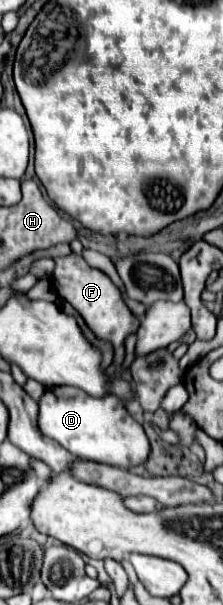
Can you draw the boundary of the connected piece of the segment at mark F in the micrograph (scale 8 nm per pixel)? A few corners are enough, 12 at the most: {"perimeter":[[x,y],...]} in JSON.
{"perimeter":[[55,257],[55,291],[125,359],[139,319],[103,271]]}

